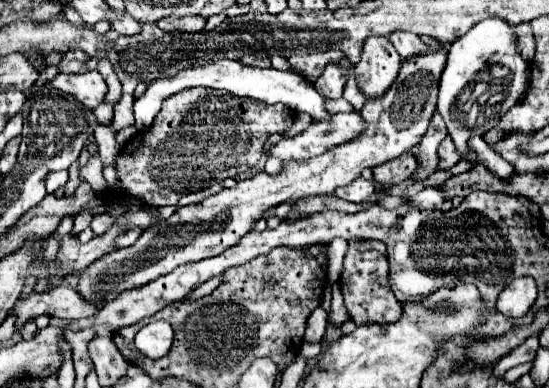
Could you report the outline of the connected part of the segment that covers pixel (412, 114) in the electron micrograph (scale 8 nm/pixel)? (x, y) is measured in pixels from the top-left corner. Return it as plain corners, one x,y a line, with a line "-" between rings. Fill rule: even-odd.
444,50
428,52
424,56
414,56
406,60
392,88
380,98
366,100
364,110
360,112
366,122
366,130
358,138
314,158
284,162
282,172
276,176
258,172
248,180
238,180
234,188
208,196
198,204
180,206
168,220
144,230
134,246
114,250
112,254
106,254
104,258
92,262
80,274
76,292
82,298
88,298
88,302
100,302
100,306
104,302
112,302
112,298
116,298
120,290
134,290
134,286
144,286
172,272
180,264
220,256
226,248
236,246
240,238
252,230
254,222
264,216
266,210
308,196
334,194
336,188
356,180
364,168
380,166
382,162
404,154
408,148
416,146
426,134
428,122
436,112
438,82
444,66

